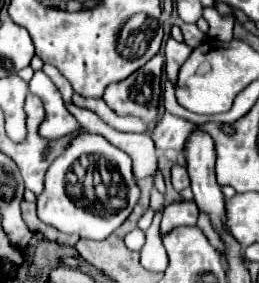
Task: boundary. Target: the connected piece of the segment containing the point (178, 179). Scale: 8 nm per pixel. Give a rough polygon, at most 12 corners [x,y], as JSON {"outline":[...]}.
{"outline":[[172,167],[176,191],[190,187],[186,167]]}

